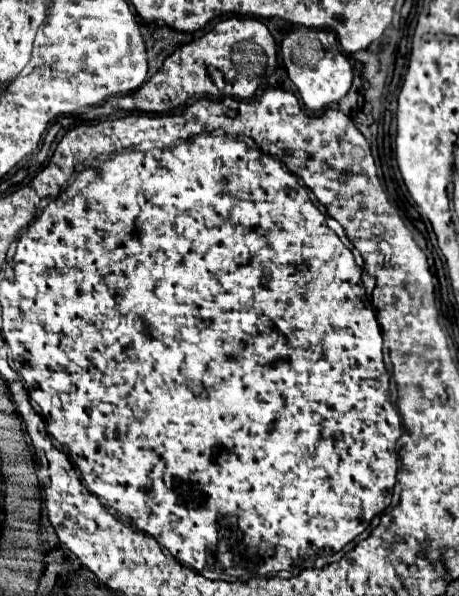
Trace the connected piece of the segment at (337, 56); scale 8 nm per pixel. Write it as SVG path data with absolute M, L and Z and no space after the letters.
M297 28L285 34L281 42L281 56L291 82L297 86L305 106L313 112L325 110L329 104L339 102L353 84L353 68L339 50L339 42L329 30Z

